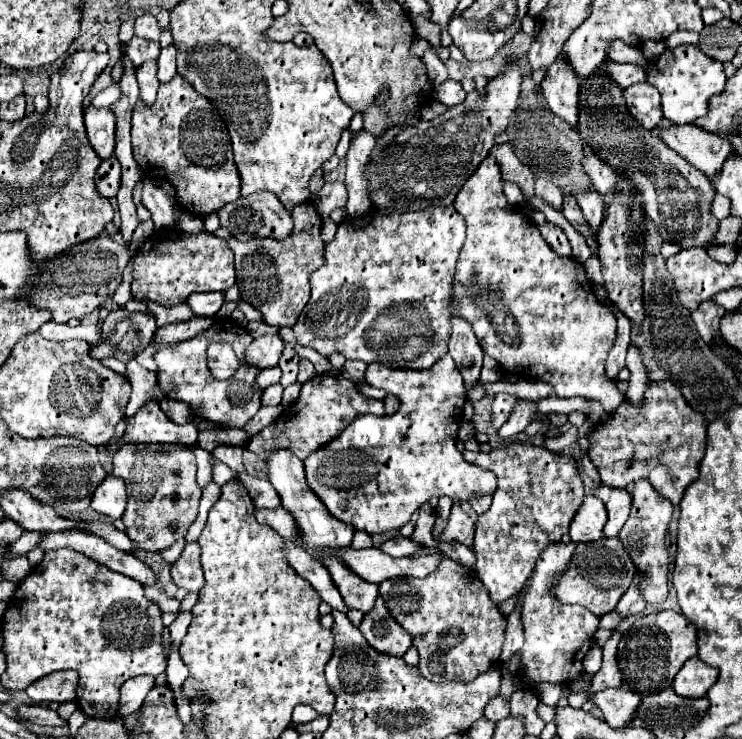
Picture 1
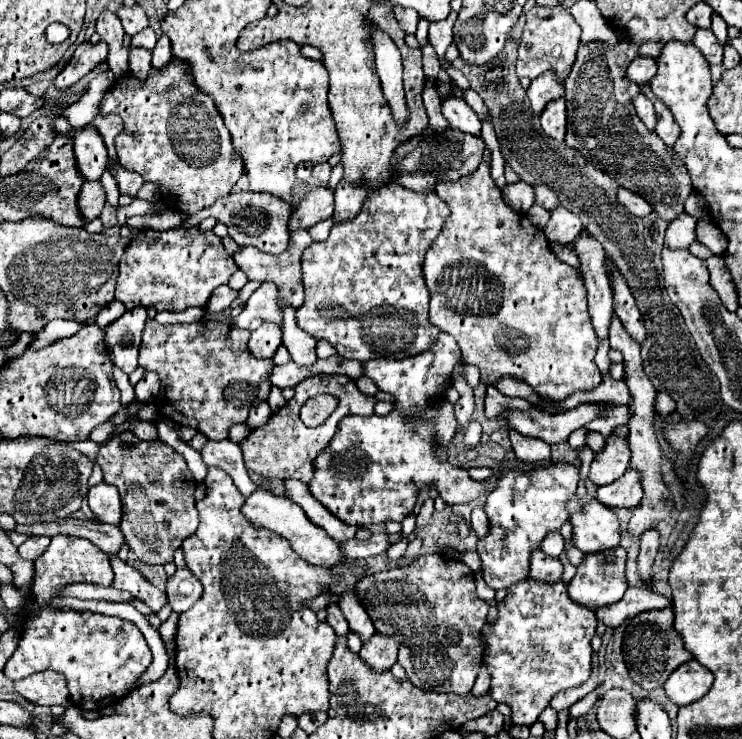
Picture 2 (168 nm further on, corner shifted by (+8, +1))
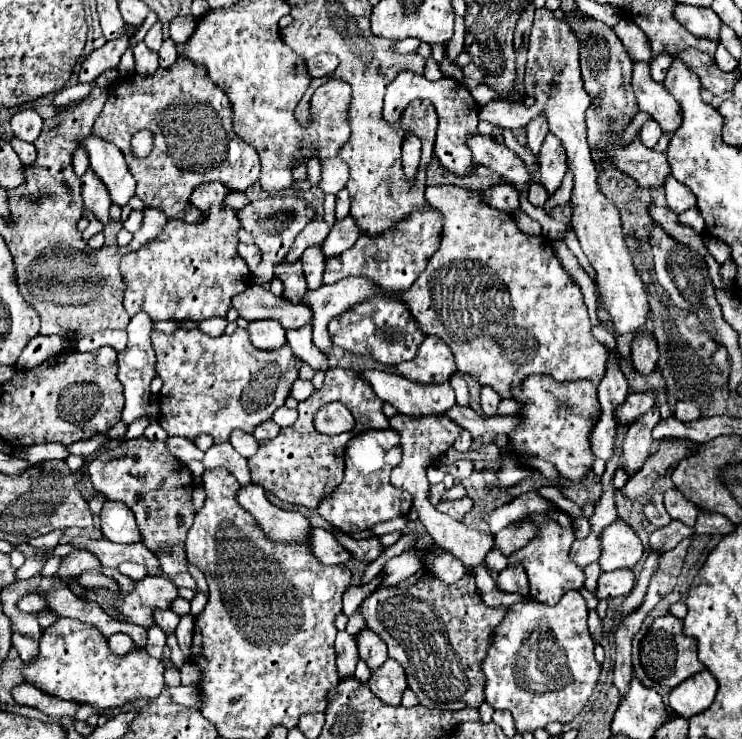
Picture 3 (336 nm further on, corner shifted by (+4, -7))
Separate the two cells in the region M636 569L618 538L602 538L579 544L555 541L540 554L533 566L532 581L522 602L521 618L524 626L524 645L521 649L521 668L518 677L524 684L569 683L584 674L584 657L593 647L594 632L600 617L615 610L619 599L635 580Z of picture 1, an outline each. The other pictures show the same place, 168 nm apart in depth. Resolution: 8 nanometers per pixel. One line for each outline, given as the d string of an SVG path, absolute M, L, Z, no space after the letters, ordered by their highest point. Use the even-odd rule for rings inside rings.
M602 538L576 545L568 567L559 572L551 594L560 603L585 607L598 617L615 610L619 599L635 580L636 569L618 538Z
M555 541L540 554L533 566L532 581L522 602L521 618L524 626L524 645L521 649L521 668L518 677L524 684L569 683L584 674L584 657L593 647L594 632L600 617L576 604L563 604L552 597L551 590L559 572L569 565L577 543Z

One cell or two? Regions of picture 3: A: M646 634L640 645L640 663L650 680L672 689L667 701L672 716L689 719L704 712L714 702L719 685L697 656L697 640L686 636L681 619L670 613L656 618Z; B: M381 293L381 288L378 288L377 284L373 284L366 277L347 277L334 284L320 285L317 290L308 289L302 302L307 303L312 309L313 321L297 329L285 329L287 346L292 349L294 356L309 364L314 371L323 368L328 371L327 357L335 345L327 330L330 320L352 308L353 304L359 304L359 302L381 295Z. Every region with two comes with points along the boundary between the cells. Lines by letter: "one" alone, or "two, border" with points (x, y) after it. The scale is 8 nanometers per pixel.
A: two, border (705, 669), (689, 675), (672, 689)
B: two, border (312, 322), (312, 343), (327, 356)

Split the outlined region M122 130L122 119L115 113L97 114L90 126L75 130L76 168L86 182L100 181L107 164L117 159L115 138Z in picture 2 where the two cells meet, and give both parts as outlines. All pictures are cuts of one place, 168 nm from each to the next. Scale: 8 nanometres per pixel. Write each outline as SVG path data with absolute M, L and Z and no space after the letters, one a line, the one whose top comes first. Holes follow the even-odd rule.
M115 113L97 114L91 122L104 139L110 161L116 160L115 138L124 130L122 119Z
M94 125L75 130L73 140L76 168L86 182L100 181L110 163L104 139Z

